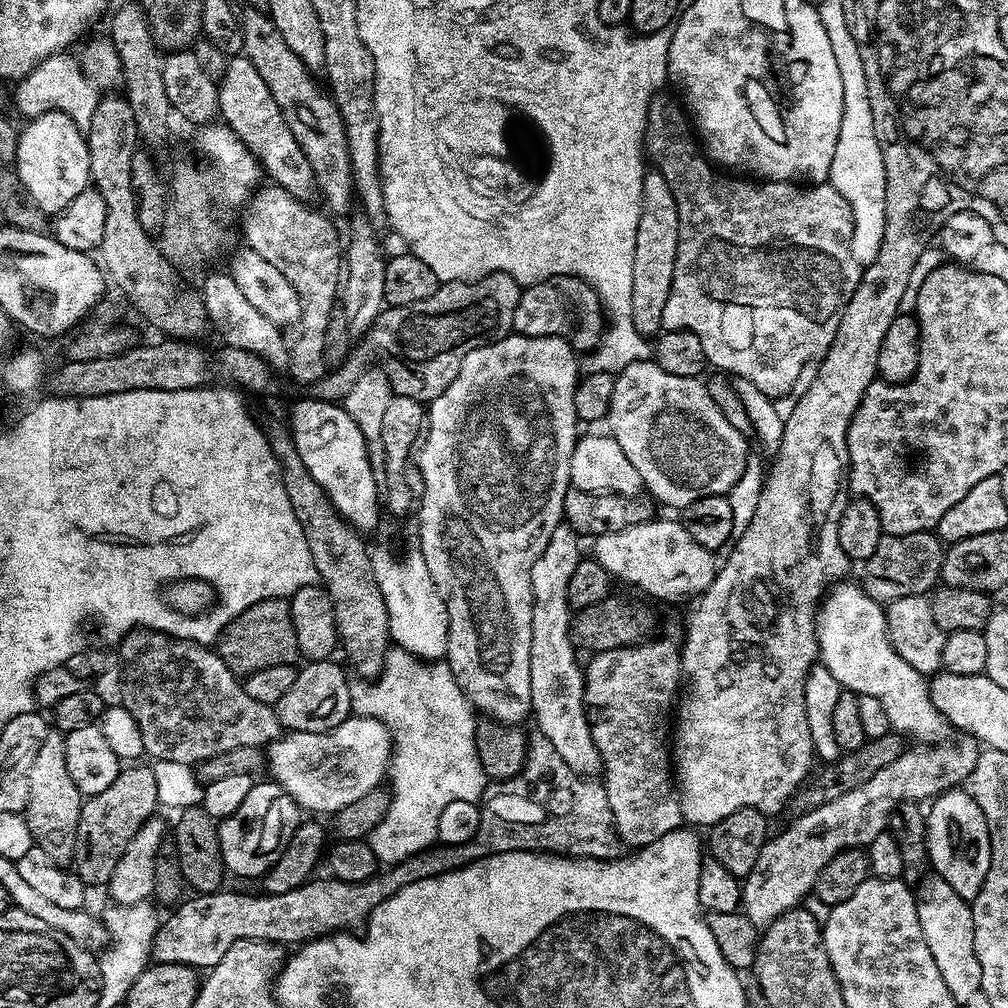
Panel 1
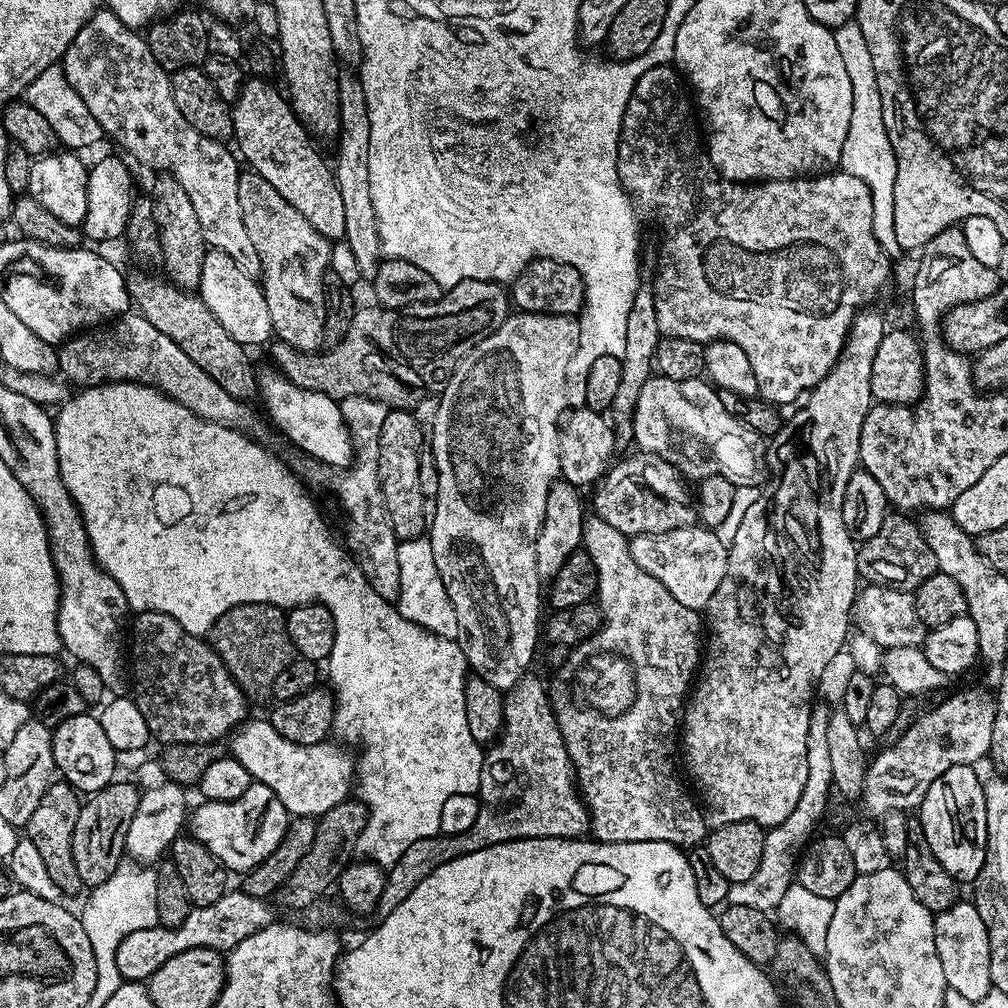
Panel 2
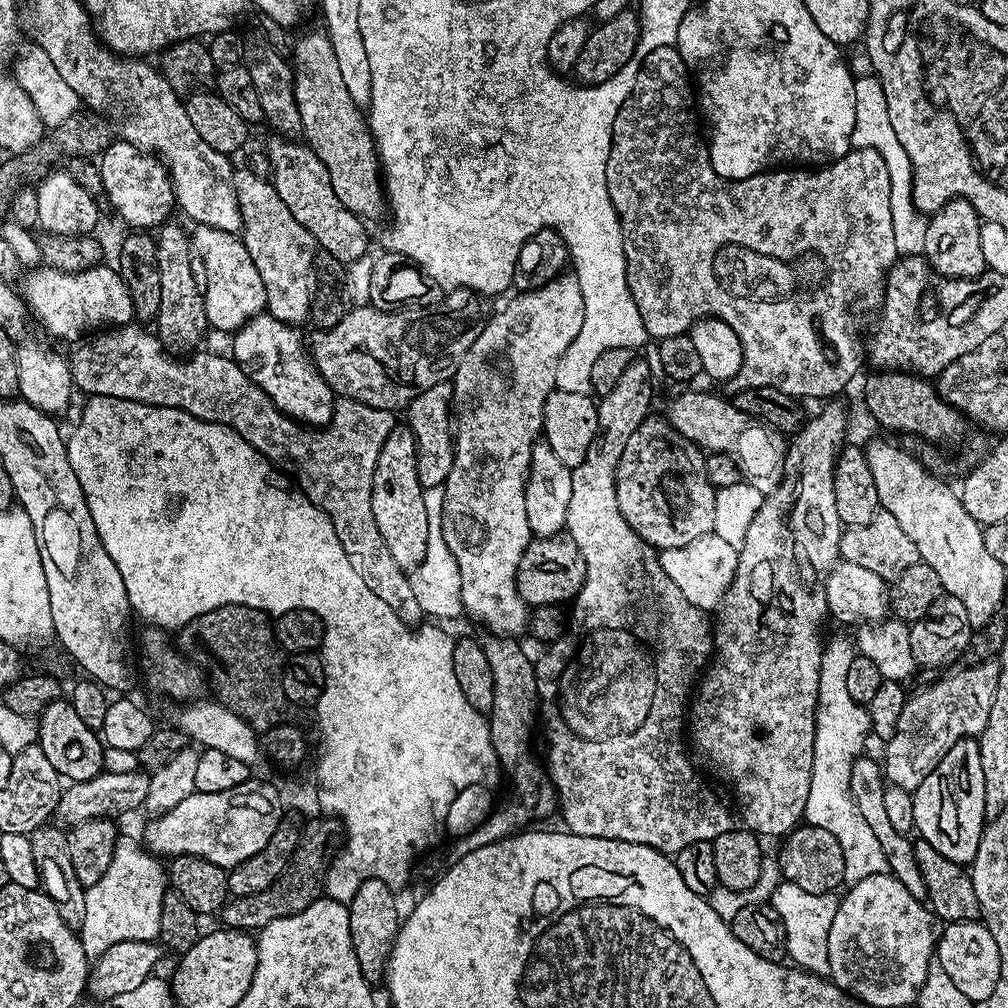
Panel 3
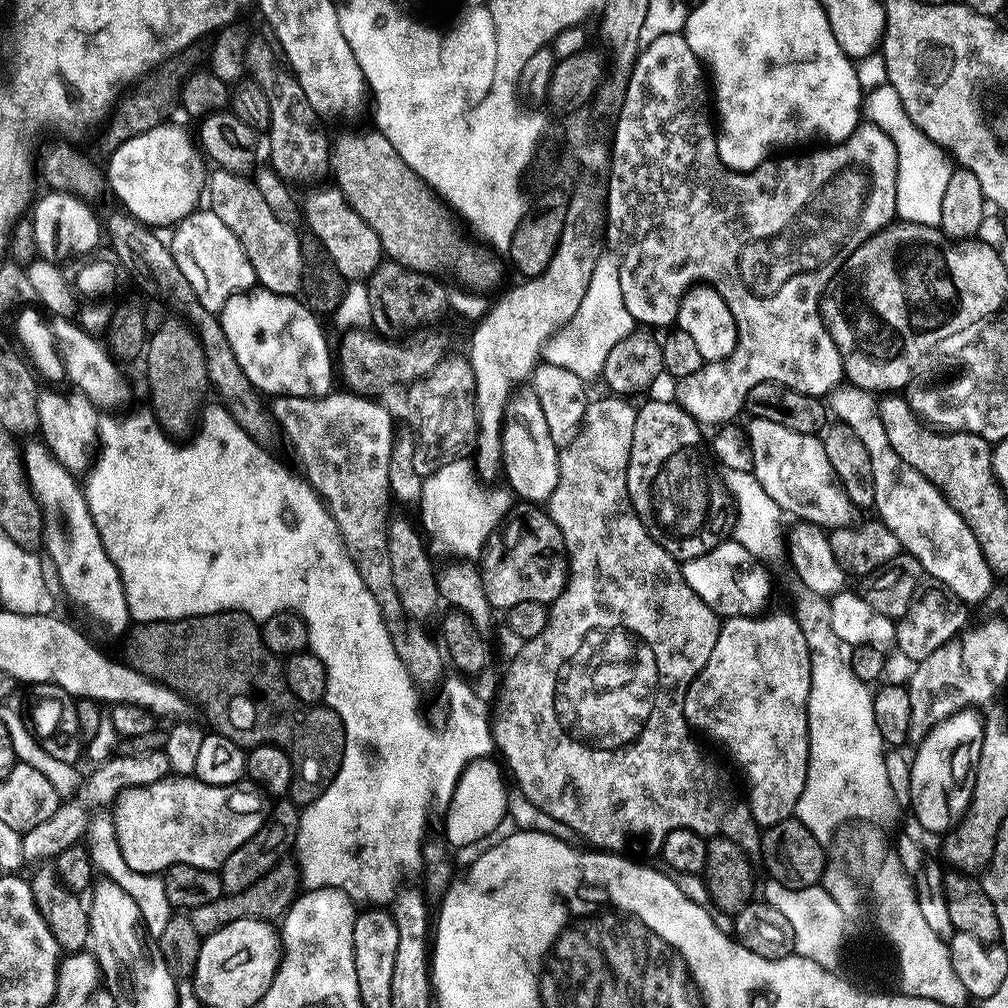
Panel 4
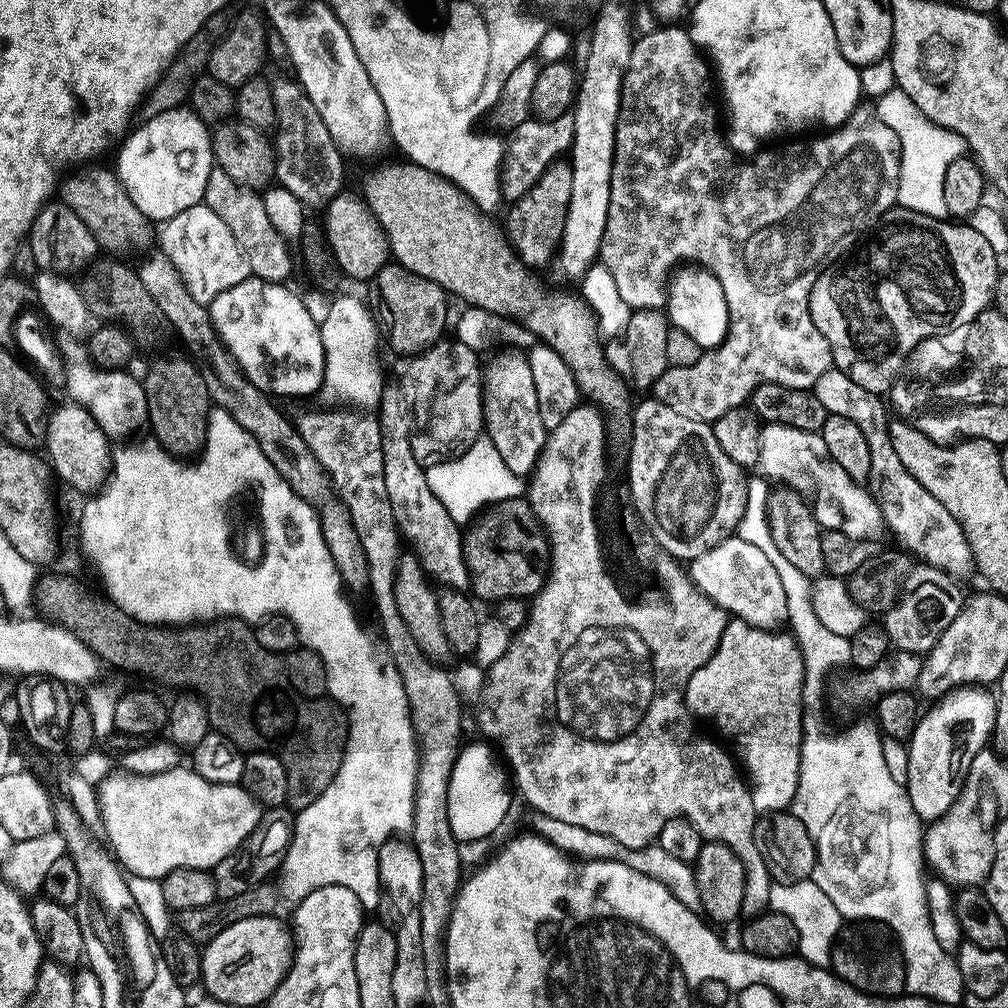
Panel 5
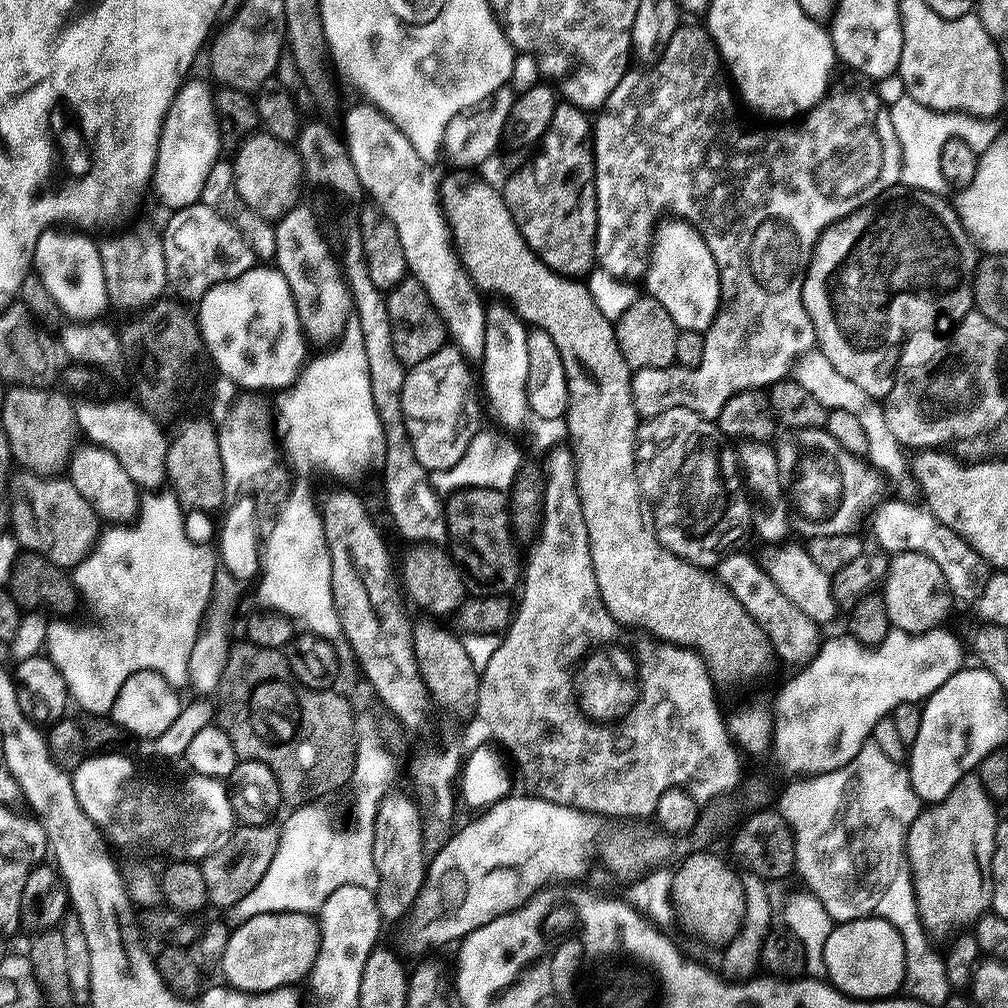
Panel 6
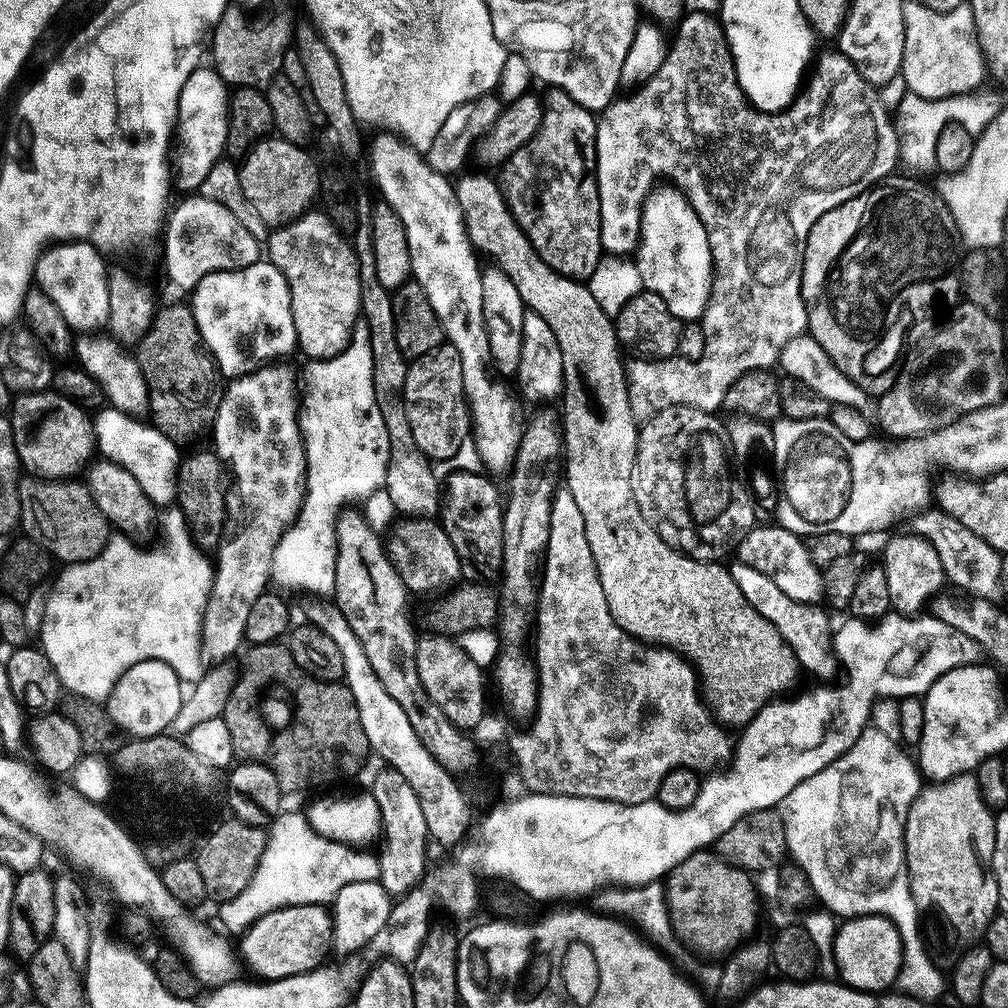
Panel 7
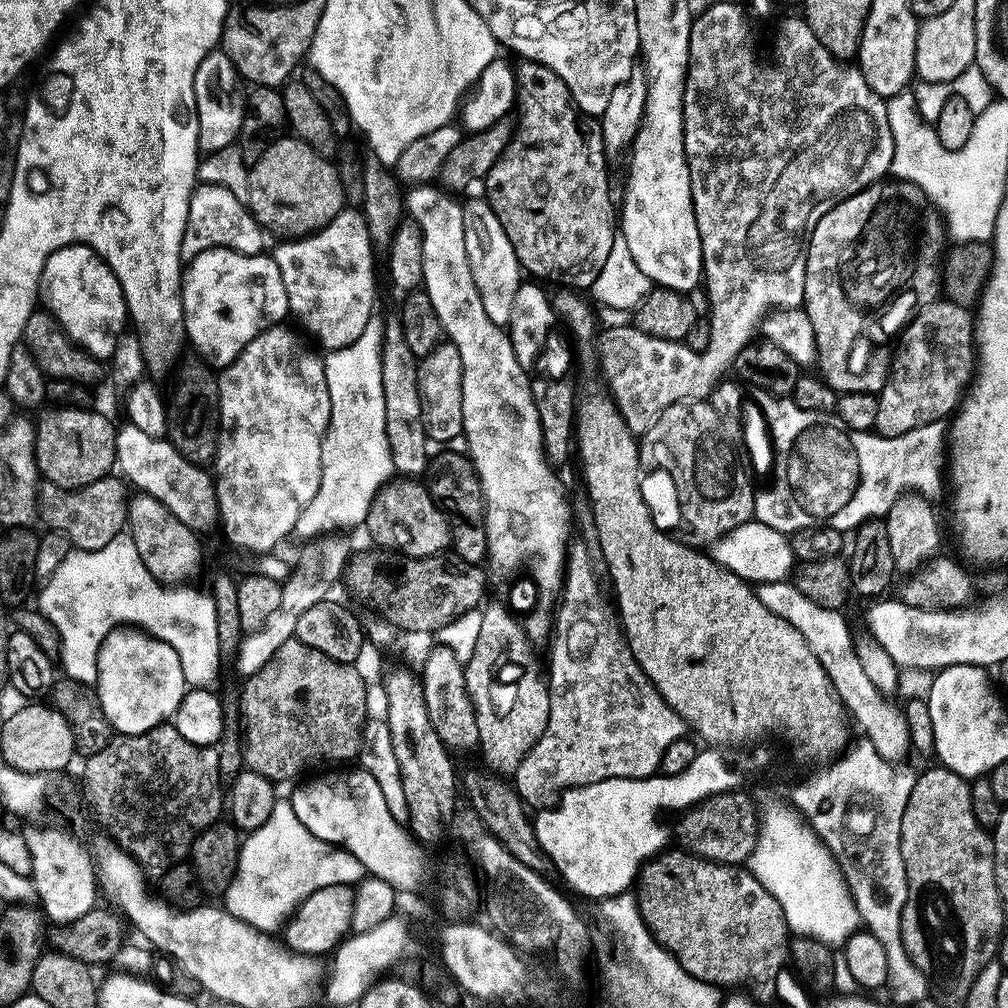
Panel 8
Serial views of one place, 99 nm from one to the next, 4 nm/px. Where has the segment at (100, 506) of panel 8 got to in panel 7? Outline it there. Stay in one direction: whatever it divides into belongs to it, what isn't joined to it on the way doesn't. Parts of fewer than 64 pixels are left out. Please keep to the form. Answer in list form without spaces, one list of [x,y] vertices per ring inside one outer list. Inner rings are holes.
[[[35,478],[21,479],[18,485],[20,498],[20,522],[19,527],[25,528],[27,535],[40,545],[45,553],[57,556],[65,565],[76,564],[81,560],[95,558],[110,539],[110,525],[104,517],[102,510],[98,508],[92,495],[88,493],[83,483],[72,480],[38,480]]]

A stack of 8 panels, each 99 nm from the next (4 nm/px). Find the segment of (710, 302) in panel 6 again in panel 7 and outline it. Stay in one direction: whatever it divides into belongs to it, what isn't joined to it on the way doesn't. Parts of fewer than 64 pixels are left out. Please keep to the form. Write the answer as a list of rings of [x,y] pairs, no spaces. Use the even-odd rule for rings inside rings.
[[[653,187],[640,209],[640,236],[634,259],[640,283],[658,294],[680,321],[699,321],[712,293],[712,255],[706,230],[679,187]]]

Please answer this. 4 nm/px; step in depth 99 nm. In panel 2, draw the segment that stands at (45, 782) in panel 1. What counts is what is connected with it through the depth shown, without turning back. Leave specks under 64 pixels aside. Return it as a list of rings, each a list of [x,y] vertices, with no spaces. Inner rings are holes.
[[[53,782],[49,784],[46,794],[42,794],[42,802],[30,814],[30,822],[26,826],[26,839],[34,842],[42,863],[50,873],[58,890],[65,897],[76,896],[82,891],[78,878],[78,866],[74,866],[74,826],[78,826],[81,797],[75,788],[67,782]]]

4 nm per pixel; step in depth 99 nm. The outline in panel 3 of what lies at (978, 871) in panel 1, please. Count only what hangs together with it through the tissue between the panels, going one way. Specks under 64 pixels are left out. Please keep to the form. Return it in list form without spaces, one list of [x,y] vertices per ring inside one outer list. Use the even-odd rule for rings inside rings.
[[[965,738],[954,742],[950,750],[940,758],[940,761],[922,778],[922,782],[912,792],[914,808],[915,831],[919,839],[930,842],[938,854],[943,854],[945,858],[950,858],[950,862],[971,865],[978,850],[978,842],[984,833],[986,823],[986,782],[982,774],[982,758],[980,757],[980,746],[975,739]]]

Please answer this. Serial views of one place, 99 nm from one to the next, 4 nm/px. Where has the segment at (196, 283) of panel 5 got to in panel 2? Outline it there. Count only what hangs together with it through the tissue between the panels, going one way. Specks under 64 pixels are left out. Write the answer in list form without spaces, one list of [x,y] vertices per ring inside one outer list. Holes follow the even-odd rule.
[[[215,250],[205,251],[198,294],[204,299],[206,306],[210,306],[210,314],[214,314],[214,318],[218,318],[222,326],[226,326],[226,334],[230,334],[230,338],[240,344],[267,345],[273,339],[270,306],[266,306],[263,287],[258,283],[257,277],[238,266],[238,262],[230,258],[230,254]]]

